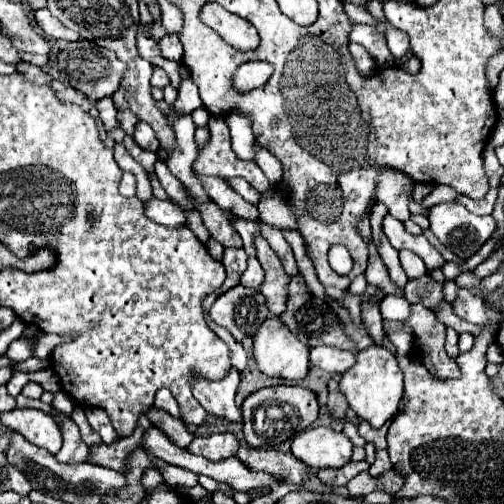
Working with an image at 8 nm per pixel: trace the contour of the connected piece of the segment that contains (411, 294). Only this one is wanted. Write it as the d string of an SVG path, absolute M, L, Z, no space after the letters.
M430 275L408 279L404 293L410 303L422 303L428 309L436 309L438 303L442 301L442 285L436 283Z

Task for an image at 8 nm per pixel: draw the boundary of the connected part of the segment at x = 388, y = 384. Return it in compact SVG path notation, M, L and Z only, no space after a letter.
M372 345L356 353L356 363L340 379L340 391L344 393L350 409L354 409L354 413L360 419L368 421L372 427L382 427L398 411L398 403L402 399L402 387L404 387L402 379L404 375L398 367L396 357L388 349L380 345Z

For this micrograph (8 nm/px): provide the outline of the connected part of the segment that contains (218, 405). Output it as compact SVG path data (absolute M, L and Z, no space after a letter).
M230 367L228 375L220 381L208 381L196 375L192 379L192 393L208 413L230 421L242 421L242 413L234 403L238 385L240 385L240 373L236 367Z

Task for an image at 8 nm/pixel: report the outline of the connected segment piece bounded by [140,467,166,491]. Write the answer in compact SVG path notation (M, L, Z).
M146 469L144 471L144 475L142 475L142 487L148 491L148 489L154 489L154 487L158 487L158 485L166 485L164 483L164 479L162 479L162 475L160 475L160 471L158 469Z

